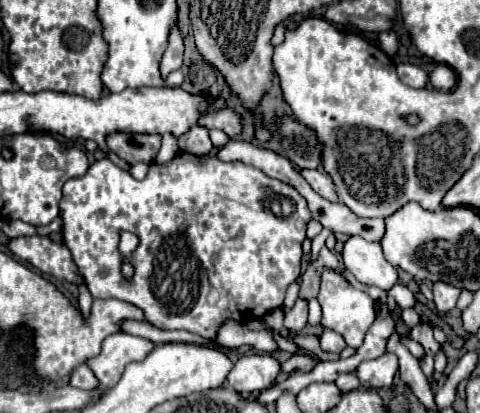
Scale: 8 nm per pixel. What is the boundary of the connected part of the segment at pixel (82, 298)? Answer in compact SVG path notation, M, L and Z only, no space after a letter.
M78 284L78 302L80 302L80 310L82 310L82 314L88 316L88 312L90 312L90 304L92 304L92 296L90 296L88 288L86 288L86 286L80 288L80 284Z

